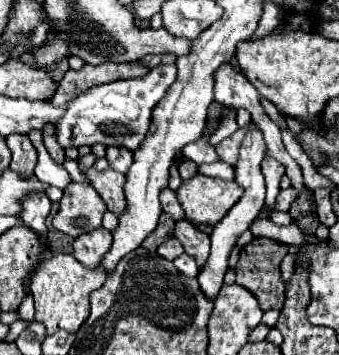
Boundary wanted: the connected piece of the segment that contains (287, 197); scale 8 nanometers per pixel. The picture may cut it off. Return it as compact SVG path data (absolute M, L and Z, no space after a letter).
M293 189L279 191L279 195L277 195L277 203L275 203L275 211L289 211L291 203L297 199L295 193L297 193L297 191L293 191Z

